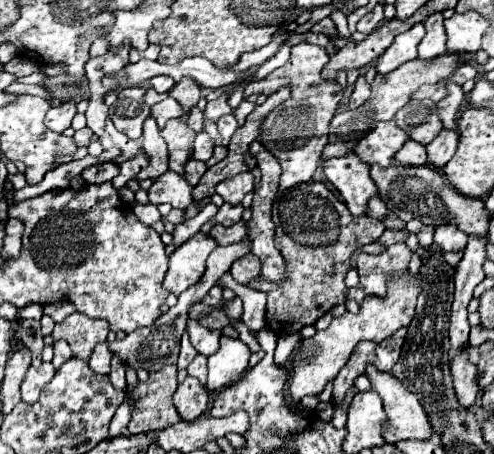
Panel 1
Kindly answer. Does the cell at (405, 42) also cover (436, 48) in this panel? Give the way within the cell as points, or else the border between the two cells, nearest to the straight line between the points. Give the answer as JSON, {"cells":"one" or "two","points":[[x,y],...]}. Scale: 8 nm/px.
{"cells":"two","points":[[418,58],[417,48],[420,44],[420,41],[422,41],[424,35],[426,34],[424,22]]}

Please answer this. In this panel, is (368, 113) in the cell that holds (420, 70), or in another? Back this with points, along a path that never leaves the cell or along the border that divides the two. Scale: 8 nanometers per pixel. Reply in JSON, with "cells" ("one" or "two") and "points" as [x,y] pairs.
{"cells":"one","points":[[393,92]]}

